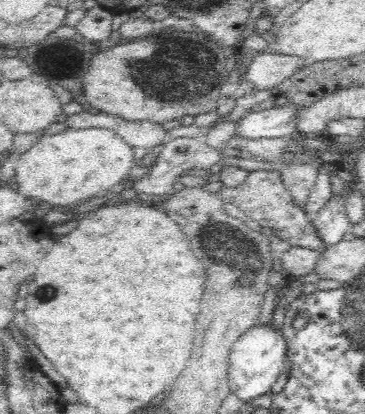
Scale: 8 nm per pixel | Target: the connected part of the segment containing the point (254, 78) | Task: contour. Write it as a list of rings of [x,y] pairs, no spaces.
[[[263,51],[246,67],[246,80],[254,82],[254,91],[272,89],[285,79],[292,77],[308,61],[302,57],[280,52]]]

